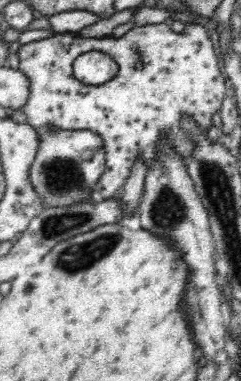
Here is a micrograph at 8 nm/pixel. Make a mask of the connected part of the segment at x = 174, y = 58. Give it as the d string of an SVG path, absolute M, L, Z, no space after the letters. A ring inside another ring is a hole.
M165 22L133 26L120 37L85 37L80 32L60 32L48 38L20 45L16 51L17 69L26 75L29 85L29 97L21 107L26 123L31 128L45 126L66 131L87 130L100 137L105 152L105 169L95 191L100 199L117 197L125 187L133 167L143 162L147 170L160 161L162 149L159 141L166 137L168 146L187 165L197 150L197 142L184 130L182 122L195 120L195 126L202 133L212 128L212 119L220 114L225 95L224 79L219 69L219 59L215 55L213 43L207 31L198 24L186 26L184 34L173 32ZM89 51L100 51L109 56L118 66L115 75L100 84L85 84L77 79L73 72L73 62L79 55Z

